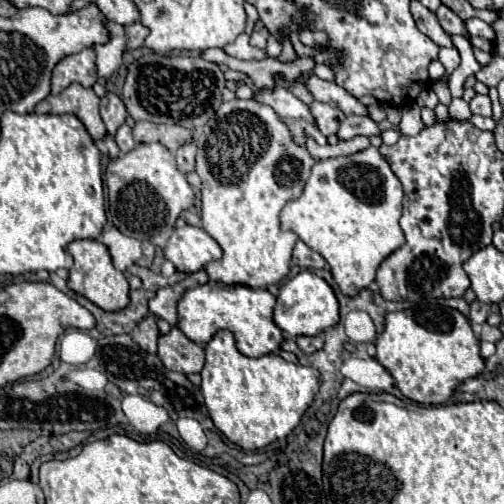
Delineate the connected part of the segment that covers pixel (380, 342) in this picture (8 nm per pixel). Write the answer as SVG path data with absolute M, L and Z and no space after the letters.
M432 305L432 309L408 309L408 311L396 311L386 315L386 327L376 339L376 359L384 365L384 369L394 377L396 387L408 397L410 401L416 401L420 405L440 405L446 403L456 387L464 383L466 379L472 379L480 375L484 369L484 359L480 357L480 341L476 339L470 321L456 309Z

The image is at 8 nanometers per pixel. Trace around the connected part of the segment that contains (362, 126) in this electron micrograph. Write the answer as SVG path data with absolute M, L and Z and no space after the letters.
M370 117L346 119L338 129L338 139L352 139L352 137L358 137L358 135L366 135L366 137L380 135L380 129Z

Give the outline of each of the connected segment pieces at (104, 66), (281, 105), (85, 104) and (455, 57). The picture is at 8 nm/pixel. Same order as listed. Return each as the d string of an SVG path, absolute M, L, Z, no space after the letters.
M104 21L110 39L102 45L96 45L96 67L98 75L108 79L112 73L116 73L122 65L122 53L124 53L124 31L118 25L112 25L112 21Z
M286 87L262 89L262 91L254 93L254 99L276 109L276 113L282 117L282 121L292 129L292 135L296 137L296 141L300 141L300 145L304 145L306 135L310 135L318 145L326 145L326 137L316 127L310 107L306 103L302 103L298 97L294 97L290 93L290 89L286 89Z
M72 83L62 93L48 95L46 99L42 99L36 105L36 113L72 113L84 123L90 137L98 141L106 135L98 107L100 107L100 97L92 89Z
M442 47L440 49L440 53L438 53L438 61L444 65L445 74L443 76L443 80L448 80L449 75L460 65L460 53L458 53L458 49L446 49L446 47Z

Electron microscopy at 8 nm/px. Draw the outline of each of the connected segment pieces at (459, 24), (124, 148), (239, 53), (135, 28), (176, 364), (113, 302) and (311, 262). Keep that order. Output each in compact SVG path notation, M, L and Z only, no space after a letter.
M440 5L438 11L436 11L436 17L438 17L438 21L440 21L440 25L442 25L442 29L446 33L450 33L450 35L464 35L468 39L468 31L466 31L464 21L460 17L456 17L456 13L452 13L448 7Z
M126 123L118 129L118 133L116 133L114 139L116 139L116 143L118 143L118 147L120 147L122 153L128 153L128 151L132 151L136 147L136 141L132 139L132 129Z
M242 33L232 45L226 45L224 51L228 55L236 57L236 59L246 59L246 61L250 61L250 59L264 59L266 57L262 49L256 49L256 47L252 47L248 43L248 35L246 33Z
M136 21L132 25L126 25L124 31L128 35L128 49L142 47L142 43L144 43L144 39L148 35L148 29L144 29L144 25L140 25L140 21Z
M178 327L158 339L158 357L166 369L178 373L200 373L204 367L204 349L184 337Z
M82 239L82 241L72 241L68 245L68 251L74 257L74 265L70 267L68 287L88 297L92 303L100 305L100 309L124 309L124 301L128 301L128 281L124 273L112 265L108 247L100 241Z
M302 241L296 243L292 261L294 261L300 269L322 269L322 267L326 267L324 257L320 257L316 251L312 251L312 249L310 249L306 243L302 243Z

